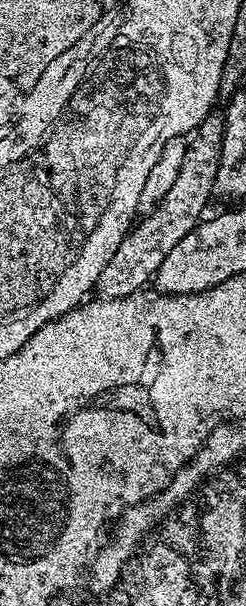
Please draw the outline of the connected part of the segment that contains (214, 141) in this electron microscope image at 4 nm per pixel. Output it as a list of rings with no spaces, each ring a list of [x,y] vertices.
[[[213,112],[193,131],[187,141],[186,153],[182,156],[173,187],[166,192],[164,200],[133,225],[110,262],[102,268],[95,289],[100,298],[128,298],[139,293],[145,287],[143,285],[155,277],[167,253],[201,221],[205,213],[203,210],[212,198],[214,180],[220,166],[224,124],[225,117],[221,113]]]

